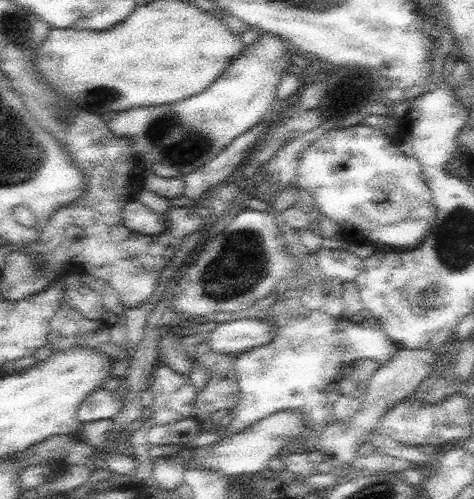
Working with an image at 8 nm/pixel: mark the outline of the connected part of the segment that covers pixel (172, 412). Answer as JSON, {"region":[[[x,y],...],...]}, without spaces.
{"region":[[[159,364],[152,374],[147,402],[153,410],[154,425],[173,424],[194,416],[198,383]]]}

